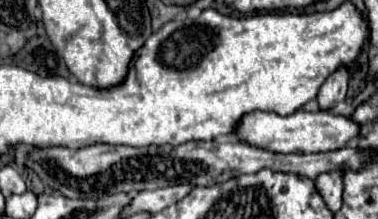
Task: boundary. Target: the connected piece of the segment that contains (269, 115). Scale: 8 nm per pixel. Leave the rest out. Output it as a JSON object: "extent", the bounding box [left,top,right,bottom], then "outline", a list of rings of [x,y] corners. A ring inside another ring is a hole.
{"extent":[236,110,360,154],"outline":[[[298,110],[290,116],[278,116],[274,112],[252,112],[242,118],[242,124],[238,126],[236,134],[246,142],[250,142],[252,146],[260,146],[264,150],[282,152],[282,154],[288,152],[310,154],[310,152],[328,152],[328,150],[344,148],[352,138],[360,138],[360,124],[356,124],[346,116],[324,110],[316,110],[316,112]]]}

